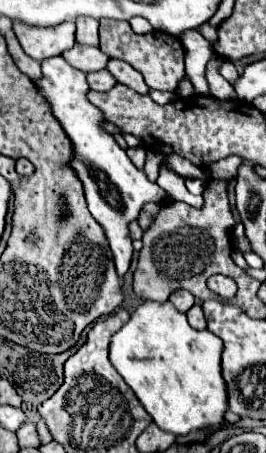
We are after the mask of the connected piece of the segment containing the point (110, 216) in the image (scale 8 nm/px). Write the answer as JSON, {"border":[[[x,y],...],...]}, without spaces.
{"border":[[[63,57],[45,59],[41,67],[43,77],[35,81],[35,87],[39,89],[39,95],[43,95],[45,101],[51,105],[51,113],[55,113],[55,119],[63,125],[63,131],[67,133],[75,149],[71,157],[71,169],[75,169],[75,175],[83,185],[87,207],[93,219],[103,225],[117,274],[123,277],[130,268],[134,251],[129,237],[129,221],[138,219],[141,207],[147,201],[161,201],[165,197],[165,191],[157,183],[151,183],[147,175],[131,163],[113,135],[103,129],[103,113],[95,105],[91,105],[91,101],[87,101],[87,93],[91,91],[87,85],[87,75],[71,67]]]}

